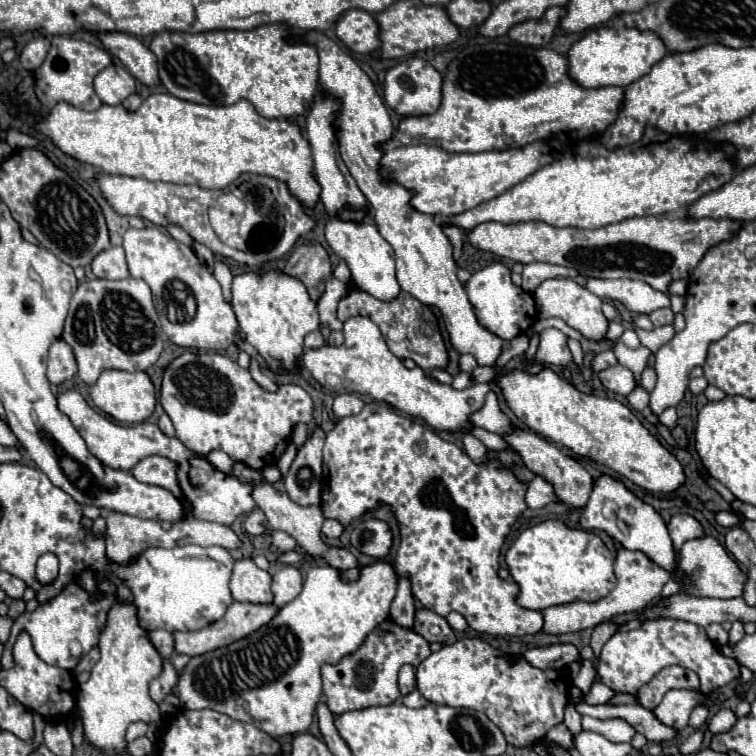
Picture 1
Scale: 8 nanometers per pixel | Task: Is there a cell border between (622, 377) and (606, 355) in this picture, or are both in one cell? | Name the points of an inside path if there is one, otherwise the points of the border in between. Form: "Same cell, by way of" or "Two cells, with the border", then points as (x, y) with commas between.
Two cells, with the border (598, 375), (603, 370), (606, 370), (608, 367), (616, 366), (619, 363)

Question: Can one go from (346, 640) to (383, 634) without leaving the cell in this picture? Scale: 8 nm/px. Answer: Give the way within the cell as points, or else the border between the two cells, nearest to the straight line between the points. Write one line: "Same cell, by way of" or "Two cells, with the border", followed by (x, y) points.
Two cells, with the border (323, 698), (320, 669), (326, 663), (336, 664), (343, 656), (355, 652), (365, 641), (367, 634), (389, 618)

